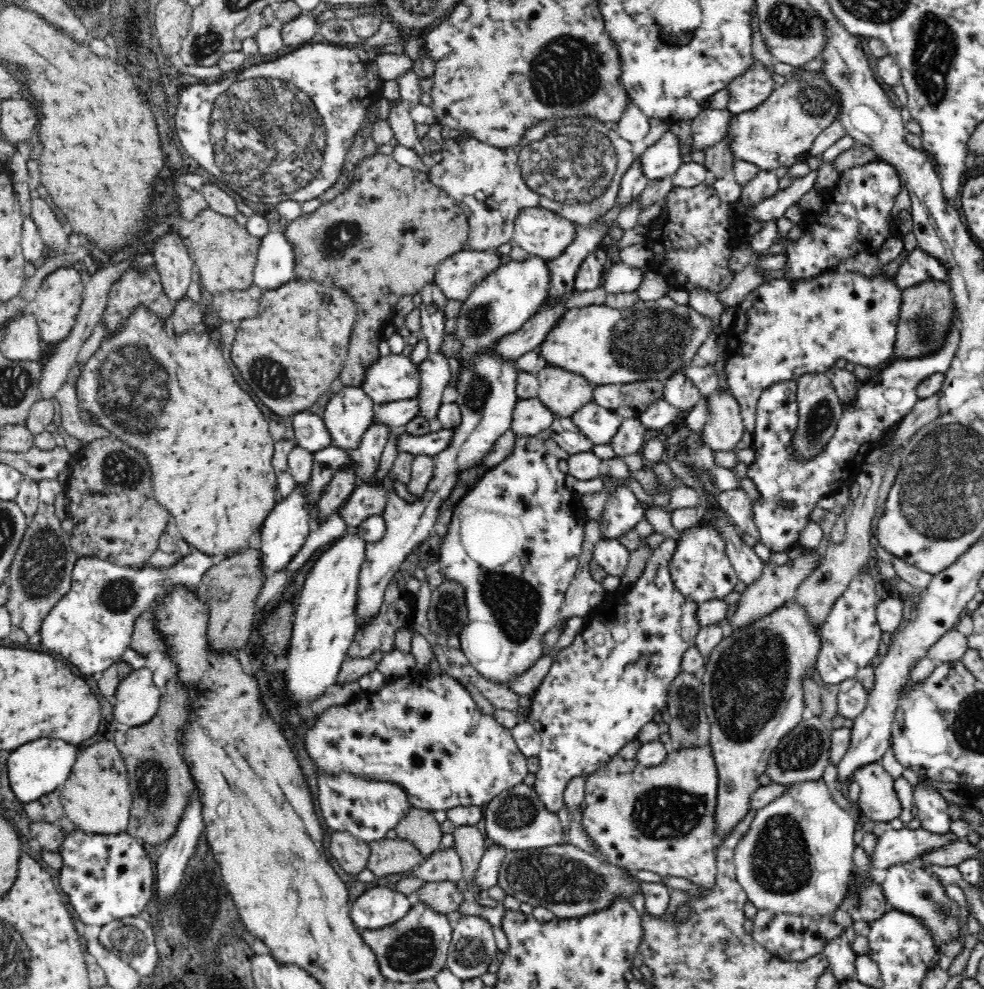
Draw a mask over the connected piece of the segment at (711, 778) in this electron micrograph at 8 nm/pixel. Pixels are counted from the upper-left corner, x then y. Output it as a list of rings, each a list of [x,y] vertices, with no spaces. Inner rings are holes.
[[[710,745],[672,750],[664,762],[655,767],[644,767],[636,759],[625,760],[616,754],[585,779],[586,808],[581,812],[581,825],[606,863],[634,873],[647,870],[660,877],[685,878],[698,887],[714,887],[717,880],[714,815],[718,773]]]

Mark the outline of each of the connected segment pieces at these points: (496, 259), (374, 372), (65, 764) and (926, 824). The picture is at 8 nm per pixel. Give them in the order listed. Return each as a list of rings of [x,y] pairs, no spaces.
[[[465,247],[460,252],[456,252],[456,254],[443,260],[437,266],[433,282],[446,295],[447,300],[464,301],[470,296],[470,293],[476,288],[476,285],[480,284],[486,276],[492,274],[498,266],[500,266],[500,257],[497,254],[472,250]]]
[[[390,353],[367,369],[361,388],[375,405],[384,405],[419,396],[419,367],[408,357]]]
[[[40,738],[32,740],[20,748],[10,752],[7,759],[6,776],[14,792],[15,797],[23,803],[38,800],[41,796],[46,796],[60,789],[72,772],[74,762],[76,762],[78,748],[64,740],[50,740],[50,738]]]
[[[924,783],[913,786],[913,802],[917,805],[922,829],[944,835],[950,831],[948,802],[936,788],[929,788]]]

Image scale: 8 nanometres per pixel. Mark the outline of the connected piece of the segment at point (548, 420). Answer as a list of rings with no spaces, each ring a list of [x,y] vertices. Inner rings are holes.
[[[538,398],[519,400],[513,412],[511,430],[518,437],[539,436],[555,419]]]

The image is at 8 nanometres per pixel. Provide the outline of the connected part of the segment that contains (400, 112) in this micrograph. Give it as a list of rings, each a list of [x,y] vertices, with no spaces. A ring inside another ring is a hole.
[[[400,101],[390,102],[388,123],[400,146],[412,149],[420,157],[424,156],[424,146],[416,134],[414,119],[408,110],[400,105]]]

